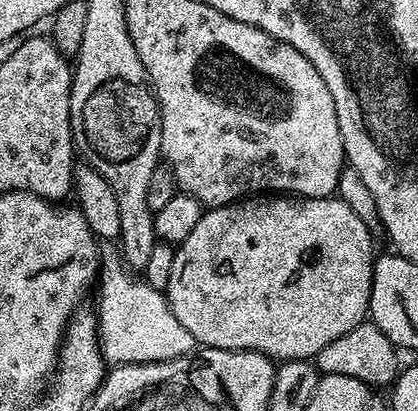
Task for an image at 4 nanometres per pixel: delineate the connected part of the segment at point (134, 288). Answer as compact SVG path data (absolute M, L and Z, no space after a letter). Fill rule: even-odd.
M101 244L99 251L98 340L100 349L104 352L105 362L115 367L189 356L197 348L198 342L192 338L190 331L186 331L186 327L182 327L182 323L178 323L178 319L174 319L174 311L168 306L167 296L132 274L115 244Z

